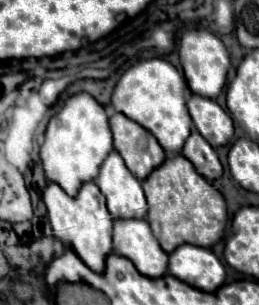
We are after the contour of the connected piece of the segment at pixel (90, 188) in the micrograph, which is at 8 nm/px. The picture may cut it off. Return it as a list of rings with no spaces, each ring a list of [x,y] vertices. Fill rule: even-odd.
[[[50,182],[44,188],[42,198],[48,208],[52,230],[62,240],[62,244],[72,248],[88,268],[102,272],[104,260],[112,252],[112,216],[106,208],[106,200],[100,188],[94,182],[84,182],[76,196],[68,196],[58,184]]]

